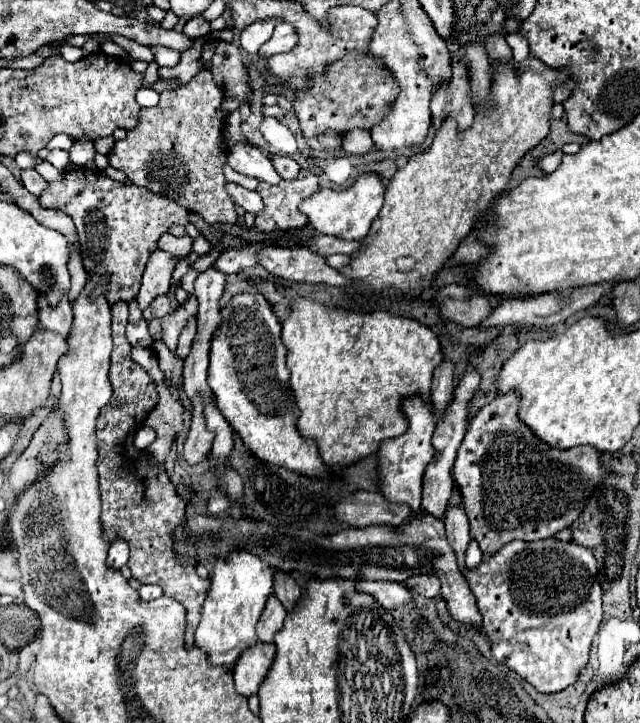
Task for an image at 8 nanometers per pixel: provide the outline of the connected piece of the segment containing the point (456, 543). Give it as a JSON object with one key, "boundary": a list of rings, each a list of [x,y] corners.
{"boundary":[[[464,504],[448,506],[448,510],[446,510],[446,538],[448,538],[448,544],[454,548],[454,552],[458,556],[460,570],[464,570],[466,568],[464,552],[466,552],[466,546],[470,542],[468,516],[464,512]]]}

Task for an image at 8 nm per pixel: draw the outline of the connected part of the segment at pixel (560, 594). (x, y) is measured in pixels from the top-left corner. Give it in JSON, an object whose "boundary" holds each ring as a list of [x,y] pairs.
{"boundary":[[[554,538],[536,542],[514,540],[496,556],[484,556],[478,568],[466,570],[464,574],[484,618],[484,630],[492,644],[492,654],[500,664],[512,668],[544,694],[560,692],[576,682],[580,668],[588,662],[592,638],[602,622],[602,588],[596,578],[596,558],[588,548]]]}

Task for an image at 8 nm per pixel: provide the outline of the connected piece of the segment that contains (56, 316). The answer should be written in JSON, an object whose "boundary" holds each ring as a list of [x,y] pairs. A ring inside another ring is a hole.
{"boundary":[[[40,296],[38,314],[40,314],[40,328],[42,330],[54,330],[62,338],[70,336],[70,328],[72,328],[74,316],[72,316],[72,306],[68,304],[66,296],[60,300],[60,304],[56,308],[50,308],[46,298]]]}

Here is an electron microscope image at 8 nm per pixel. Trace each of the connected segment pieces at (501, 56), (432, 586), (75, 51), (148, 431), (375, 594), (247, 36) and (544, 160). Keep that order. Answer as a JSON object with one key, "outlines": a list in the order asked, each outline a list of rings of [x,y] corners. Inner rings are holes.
{"outlines":[[[[492,35],[480,40],[486,46],[491,59],[507,62],[512,58],[512,51],[503,35]]],[[[418,574],[418,576],[412,576],[412,578],[408,578],[406,586],[418,590],[426,598],[436,598],[440,594],[440,580],[434,574]]],[[[64,44],[64,46],[62,46],[62,58],[64,58],[64,60],[68,60],[68,62],[78,62],[82,56],[84,56],[82,48],[76,48],[76,46],[70,46],[70,44]]],[[[142,426],[142,428],[136,432],[136,436],[134,436],[134,446],[136,446],[138,450],[144,450],[146,446],[150,446],[150,444],[154,442],[154,438],[156,438],[156,432],[154,432],[152,428],[148,428],[148,426]]],[[[358,580],[356,584],[356,592],[364,592],[368,596],[372,596],[380,606],[384,608],[396,608],[402,604],[408,604],[412,600],[408,588],[404,584],[398,582],[364,582]]],[[[258,20],[258,22],[250,24],[250,28],[244,28],[244,32],[240,34],[242,48],[250,54],[256,54],[258,48],[270,40],[270,36],[278,24],[280,24],[280,20]]],[[[552,152],[552,154],[546,154],[546,156],[536,158],[536,166],[538,166],[544,174],[552,174],[552,172],[560,166],[560,162],[562,162],[560,152]]]]}

